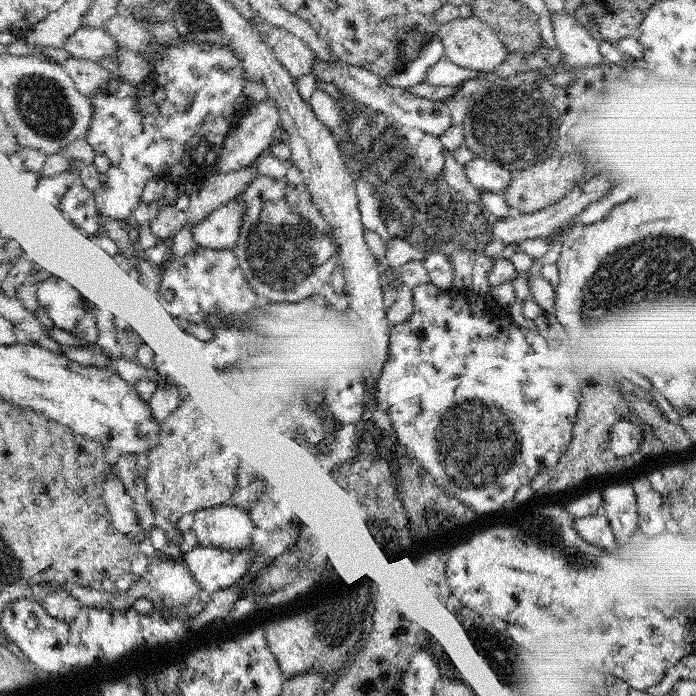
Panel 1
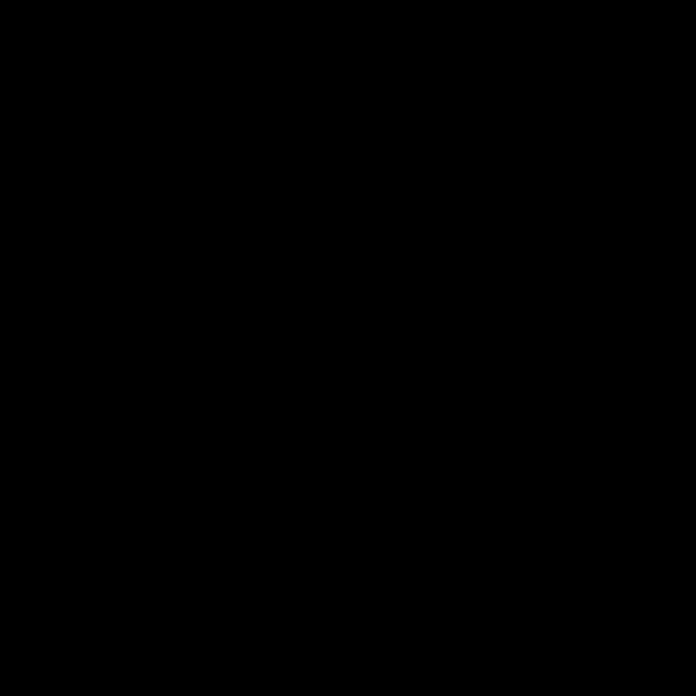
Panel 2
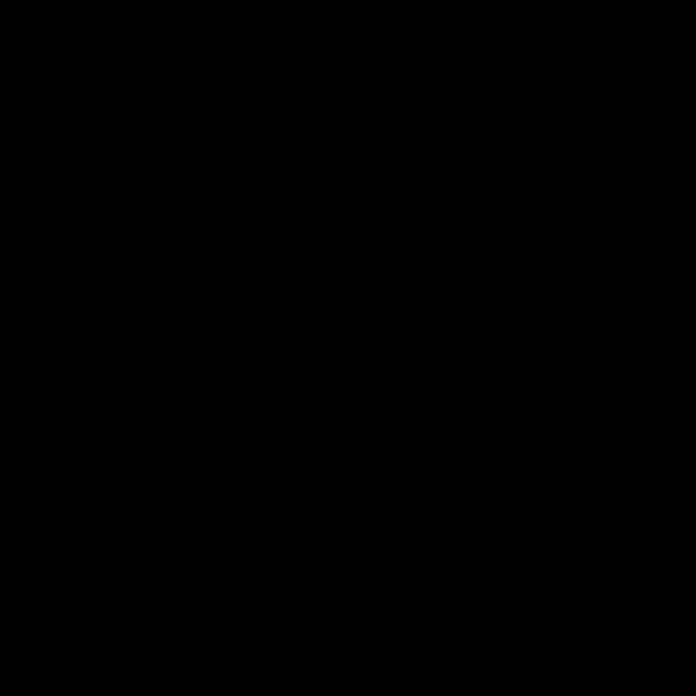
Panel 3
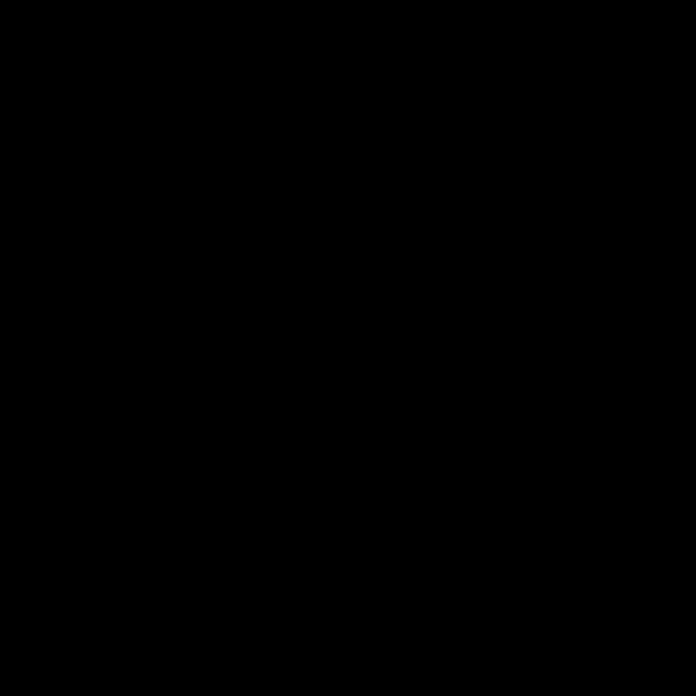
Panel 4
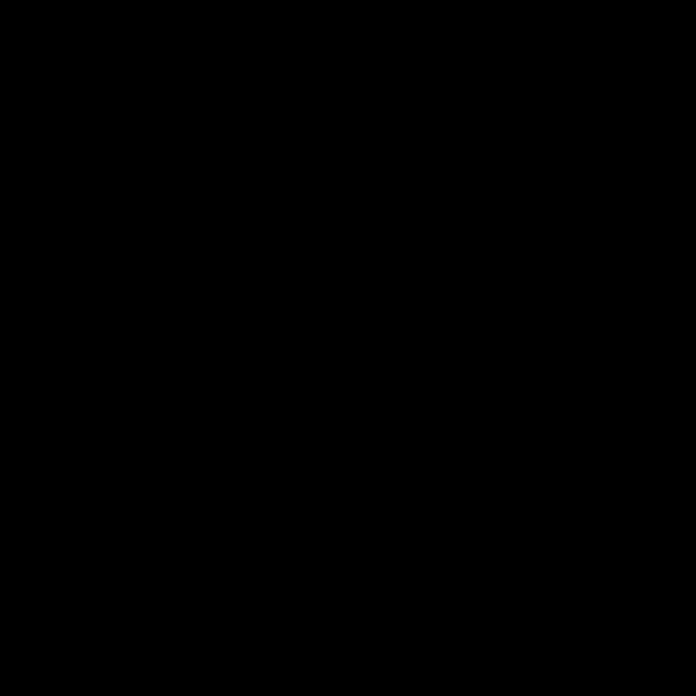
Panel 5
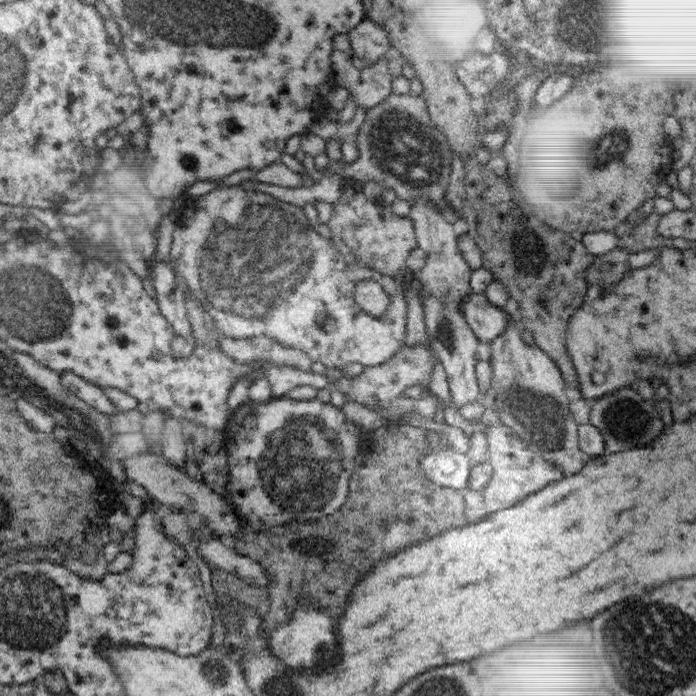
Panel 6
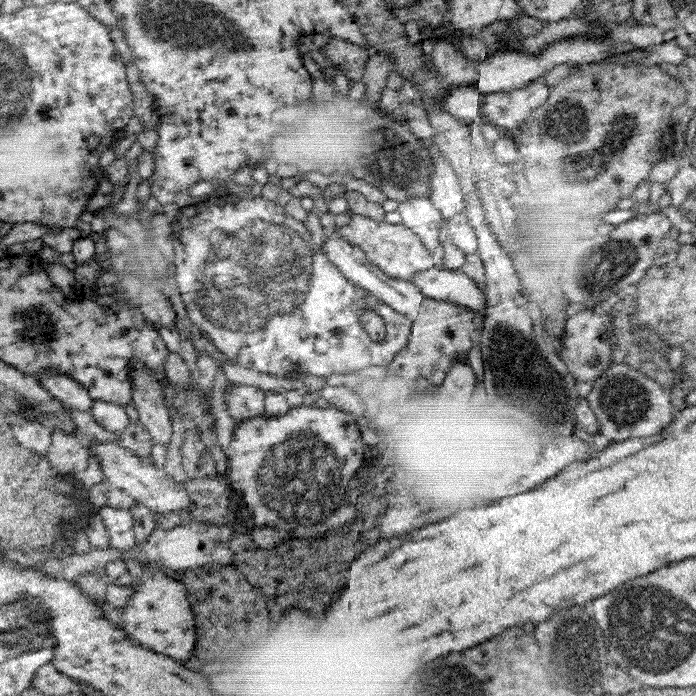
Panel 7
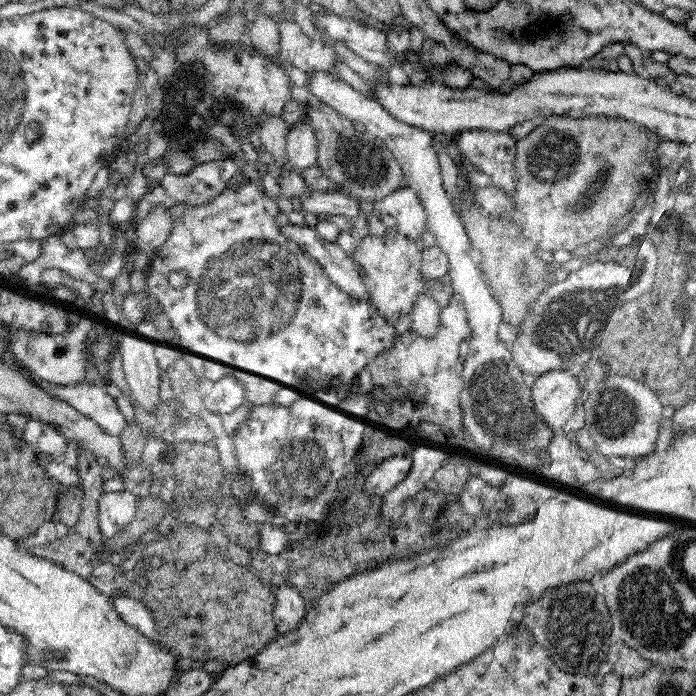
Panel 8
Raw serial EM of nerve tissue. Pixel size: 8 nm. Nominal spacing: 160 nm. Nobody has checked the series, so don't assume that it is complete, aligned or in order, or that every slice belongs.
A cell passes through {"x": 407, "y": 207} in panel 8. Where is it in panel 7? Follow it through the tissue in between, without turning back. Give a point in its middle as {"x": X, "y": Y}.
{"x": 419, "y": 214}

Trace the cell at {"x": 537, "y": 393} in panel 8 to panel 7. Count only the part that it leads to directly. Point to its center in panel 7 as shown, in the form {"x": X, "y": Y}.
{"x": 588, "y": 356}

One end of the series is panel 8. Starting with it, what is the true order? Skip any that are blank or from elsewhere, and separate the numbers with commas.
8, 7, 6, 1

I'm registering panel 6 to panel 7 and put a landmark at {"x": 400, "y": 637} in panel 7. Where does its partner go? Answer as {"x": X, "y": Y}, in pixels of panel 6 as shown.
{"x": 397, "y": 651}

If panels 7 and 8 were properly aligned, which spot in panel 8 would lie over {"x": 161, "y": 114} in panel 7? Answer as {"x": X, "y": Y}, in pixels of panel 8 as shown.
{"x": 155, "y": 125}

